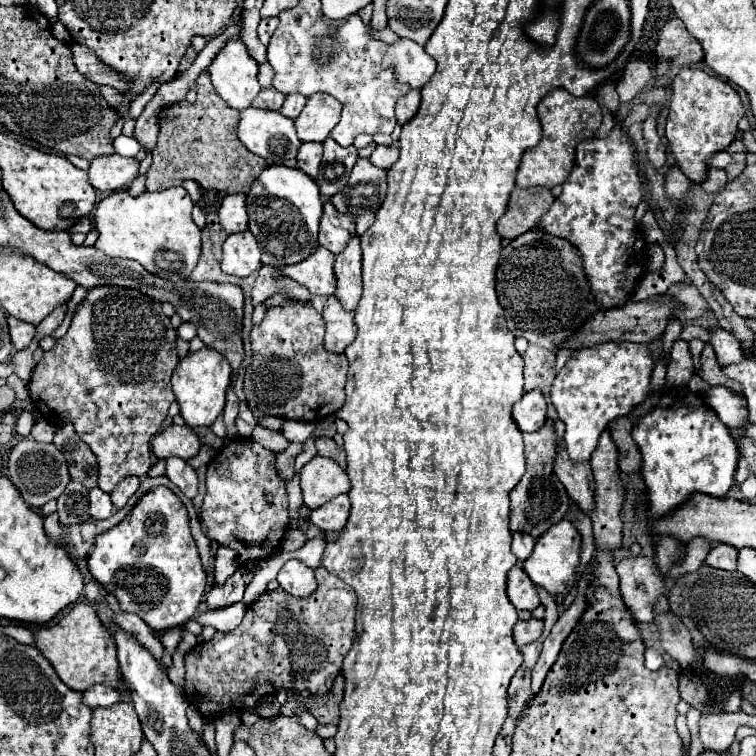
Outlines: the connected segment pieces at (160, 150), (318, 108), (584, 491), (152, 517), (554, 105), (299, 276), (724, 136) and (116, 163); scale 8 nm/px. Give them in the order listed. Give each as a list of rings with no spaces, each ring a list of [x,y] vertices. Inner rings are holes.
[[[208,71],[196,81],[198,99],[196,103],[176,103],[164,109],[160,117],[158,143],[152,149],[154,161],[146,173],[148,191],[164,191],[182,185],[184,179],[196,181],[202,189],[216,189],[226,193],[248,191],[252,179],[266,167],[266,161],[252,155],[240,139],[236,139],[236,127],[240,121],[240,111],[228,107],[220,95],[214,91]]]
[[[316,93],[308,99],[306,107],[294,121],[298,137],[306,141],[324,141],[330,131],[336,127],[340,121],[340,101],[332,99],[330,95]]]
[[[558,451],[556,459],[554,459],[554,471],[558,475],[558,479],[564,483],[568,495],[580,505],[580,509],[590,515],[594,503],[594,475],[592,475],[592,467],[590,463],[580,463],[574,465],[568,459],[566,451]]]
[[[154,487],[148,491],[134,505],[130,515],[126,515],[110,531],[96,537],[94,551],[88,557],[88,571],[108,593],[118,599],[124,611],[140,615],[140,619],[144,619],[154,631],[168,631],[190,621],[206,591],[206,573],[198,557],[198,547],[190,535],[188,511],[168,487]]]
[[[554,89],[548,93],[538,105],[538,117],[542,123],[542,139],[540,143],[526,151],[522,163],[518,167],[518,187],[554,187],[568,179],[576,159],[576,145],[596,137],[596,131],[602,123],[602,109],[592,97],[574,97],[566,89]]]
[[[320,247],[316,253],[312,253],[308,259],[280,267],[280,274],[288,275],[302,287],[306,287],[312,295],[326,295],[330,297],[336,289],[336,277],[332,271],[332,255],[328,249]]]
[[[684,67],[672,81],[674,97],[670,101],[670,115],[666,121],[666,137],[670,151],[676,157],[680,171],[694,183],[702,183],[708,177],[708,159],[718,151],[724,151],[738,133],[738,121],[744,117],[744,105],[740,93],[726,81],[708,75],[702,69]]]
[[[114,153],[90,161],[88,179],[94,189],[110,193],[130,185],[138,177],[138,169],[140,169],[138,159],[126,159]]]

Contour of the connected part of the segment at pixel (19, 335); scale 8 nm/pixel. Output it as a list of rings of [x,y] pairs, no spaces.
[[[8,317],[8,327],[10,327],[10,337],[12,337],[12,343],[16,349],[26,349],[30,345],[30,341],[34,339],[34,325]]]

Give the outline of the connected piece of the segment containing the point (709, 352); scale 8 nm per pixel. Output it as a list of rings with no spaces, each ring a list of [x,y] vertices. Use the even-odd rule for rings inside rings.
[[[705,344],[701,353],[700,363],[701,367],[698,375],[700,375],[708,385],[726,385],[726,387],[734,389],[736,393],[742,393],[742,385],[736,383],[736,381],[732,381],[732,379],[728,379],[728,377],[722,373],[720,365],[716,363],[716,356],[710,344]]]

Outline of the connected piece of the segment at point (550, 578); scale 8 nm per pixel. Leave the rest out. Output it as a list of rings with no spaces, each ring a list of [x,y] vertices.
[[[562,519],[560,523],[552,525],[536,541],[532,555],[522,563],[522,567],[534,585],[538,585],[538,587],[546,589],[550,595],[558,597],[558,595],[568,593],[576,585],[576,571],[580,565],[580,553],[582,553],[582,535],[576,531],[576,527],[568,519]]]

